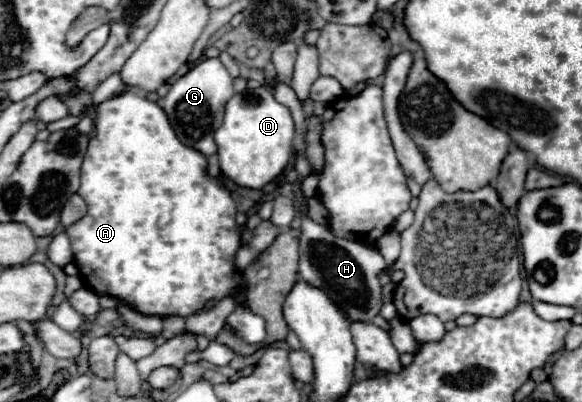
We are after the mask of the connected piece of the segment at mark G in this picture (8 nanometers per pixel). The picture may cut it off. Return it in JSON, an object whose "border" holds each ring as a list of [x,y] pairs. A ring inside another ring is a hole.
{"border":[[[203,59],[187,75],[179,77],[171,85],[169,93],[161,99],[161,107],[165,109],[177,137],[185,145],[201,151],[203,155],[213,155],[217,151],[213,133],[223,121],[227,99],[231,99],[233,95],[233,77],[225,69],[225,65],[219,59]]]}

